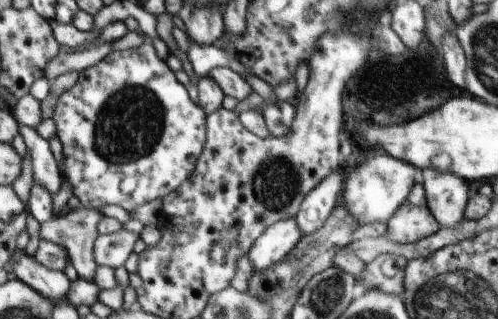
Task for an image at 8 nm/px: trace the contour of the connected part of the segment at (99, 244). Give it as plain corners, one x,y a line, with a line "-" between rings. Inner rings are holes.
120,230
116,233
98,235
93,245
94,261
96,265
105,265
115,270
127,261
133,253
133,247
140,235
131,231

